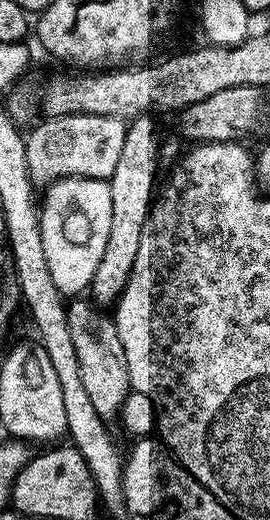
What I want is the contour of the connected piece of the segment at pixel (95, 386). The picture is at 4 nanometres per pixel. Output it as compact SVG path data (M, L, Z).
M87 298L72 299L66 307L69 334L73 338L73 347L77 349L77 366L81 366L81 382L97 414L101 414L103 420L114 421L125 398L133 390L129 382L129 366L125 366L125 349L121 347L115 321Z

